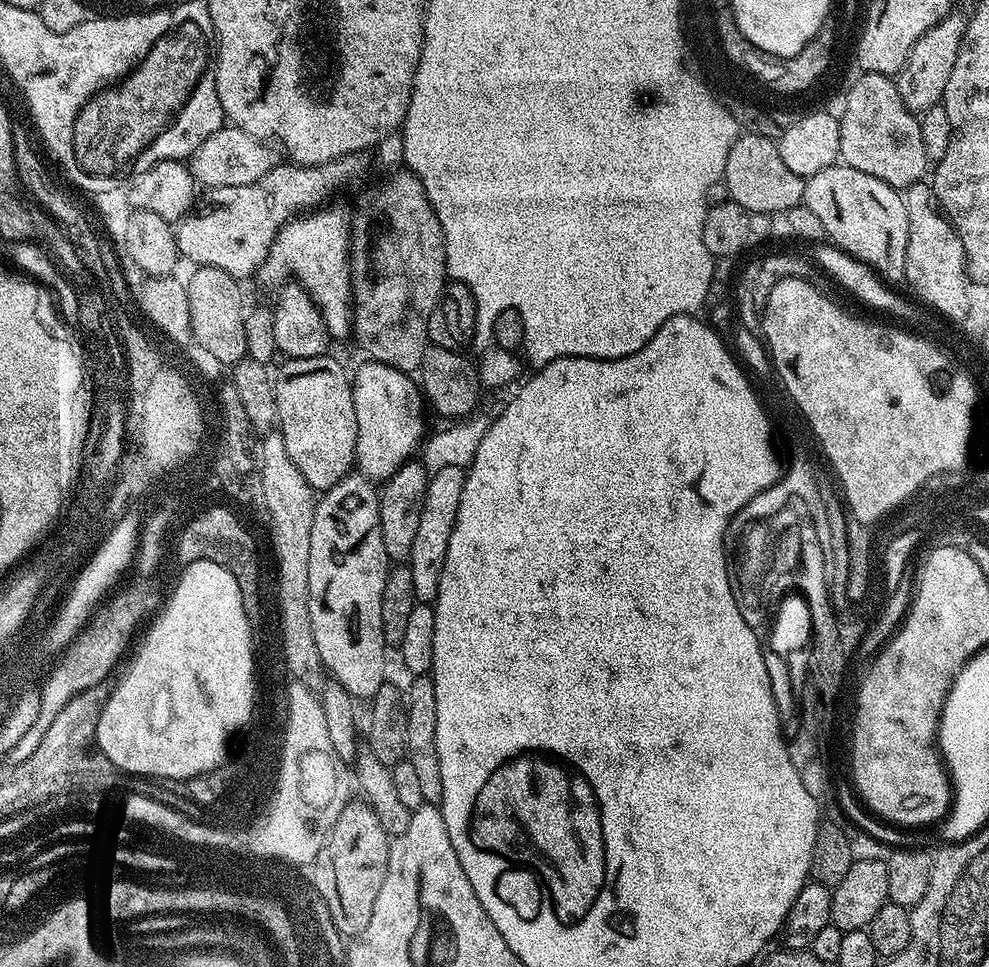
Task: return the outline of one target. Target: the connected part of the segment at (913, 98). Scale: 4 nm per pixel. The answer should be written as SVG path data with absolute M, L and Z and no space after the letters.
M953 10L941 18L910 50L906 62L900 67L895 77L898 94L902 94L902 102L914 113L930 110L930 106L941 103L944 99L946 82L950 82L950 70L954 70L954 62L958 58L960 43L964 41L965 17Z

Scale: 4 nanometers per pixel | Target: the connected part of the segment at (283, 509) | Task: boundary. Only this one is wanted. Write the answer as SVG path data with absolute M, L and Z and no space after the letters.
M273 430L258 444L260 488L264 491L264 508L272 523L272 548L276 551L276 568L280 571L279 603L291 604L300 616L308 609L308 571L310 570L310 530L314 526L317 497L286 454L286 442L279 430Z

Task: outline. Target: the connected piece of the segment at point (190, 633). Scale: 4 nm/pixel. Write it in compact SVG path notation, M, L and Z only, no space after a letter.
M196 560L187 566L184 584L176 584L176 600L170 602L168 612L142 649L134 652L132 665L119 677L109 700L105 702L97 719L96 742L102 754L121 772L133 772L136 776L161 776L164 780L187 782L194 776L202 775L217 767L228 748L228 739L235 737L236 724L244 724L248 717L248 704L252 704L252 664L248 664L248 632L244 632L244 616L240 616L240 596L236 596L236 583L232 584L232 575L228 571L216 568L213 560Z

